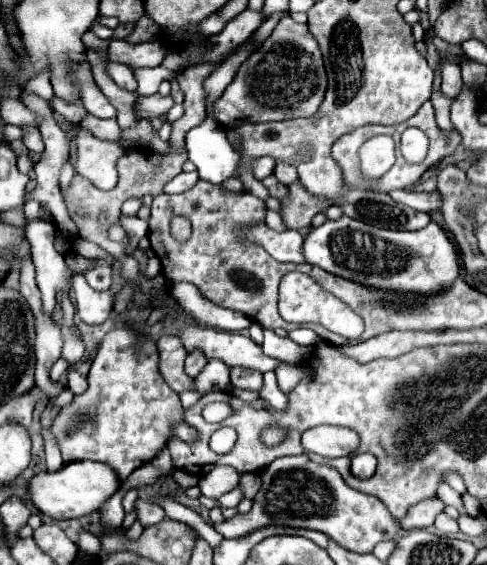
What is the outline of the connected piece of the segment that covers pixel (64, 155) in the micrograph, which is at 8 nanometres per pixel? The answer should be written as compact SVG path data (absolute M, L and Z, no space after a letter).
M22 93L22 101L24 101L24 105L26 105L32 113L36 113L36 115L42 117L38 129L40 129L42 139L44 139L44 143L46 143L46 149L44 149L44 153L42 153L42 159L40 159L40 161L36 163L36 167L34 167L36 183L38 183L38 185L36 185L36 189L32 192L26 193L24 201L25 203L32 199L40 201L42 207L48 207L48 209L50 209L50 213L54 215L58 227L74 237L74 223L70 221L70 217L66 217L66 215L68 215L68 213L66 213L66 205L64 205L62 195L60 195L60 189L58 189L60 169L62 169L62 165L70 159L70 145L68 145L66 133L64 133L64 131L58 127L58 123L54 121L54 111L52 111L52 107L50 107L50 103L48 103L46 99L42 99L42 97L38 97L38 95L26 95L26 93Z

